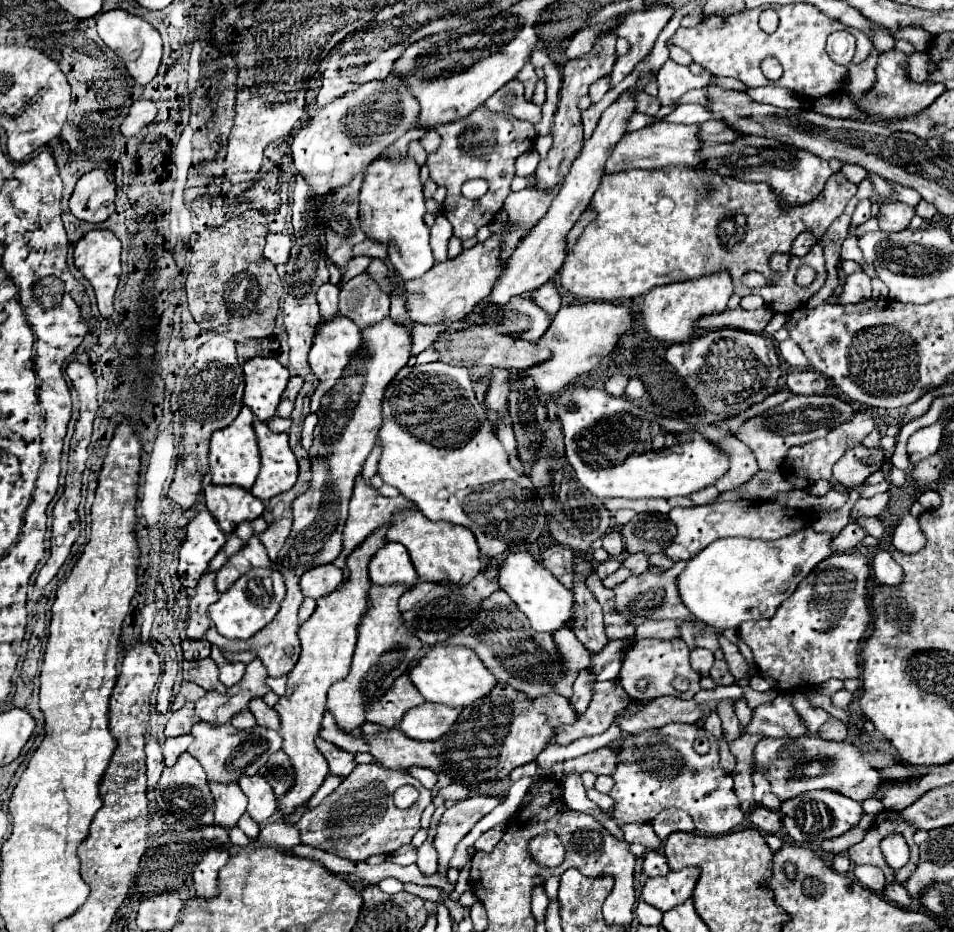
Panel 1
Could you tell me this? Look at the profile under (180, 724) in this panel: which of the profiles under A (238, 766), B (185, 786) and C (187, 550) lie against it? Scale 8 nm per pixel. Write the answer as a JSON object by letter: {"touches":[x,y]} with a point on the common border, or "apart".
{"A":{"touches":[193,725]},"B":"apart","C":"apart"}

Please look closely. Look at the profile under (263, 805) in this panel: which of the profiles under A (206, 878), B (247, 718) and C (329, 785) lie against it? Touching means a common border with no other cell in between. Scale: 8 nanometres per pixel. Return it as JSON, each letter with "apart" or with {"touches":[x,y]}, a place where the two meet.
{"A":"apart","B":"apart","C":"apart"}

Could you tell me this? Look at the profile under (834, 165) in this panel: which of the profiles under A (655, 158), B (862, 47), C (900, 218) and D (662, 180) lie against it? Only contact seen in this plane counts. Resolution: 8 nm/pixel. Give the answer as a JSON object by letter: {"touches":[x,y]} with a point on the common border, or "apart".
{"A":{"touches":[701,155]},"B":"apart","C":"apart","D":{"touches":[773,189]}}

